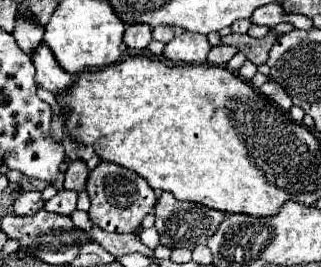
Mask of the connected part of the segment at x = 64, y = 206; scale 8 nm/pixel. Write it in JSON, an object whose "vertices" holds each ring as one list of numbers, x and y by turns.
{"vertices":[[59,190,45,204,45,210,55,212,55,214,63,214,63,216,71,216,75,212,75,204,77,204,77,194,73,190]]}

